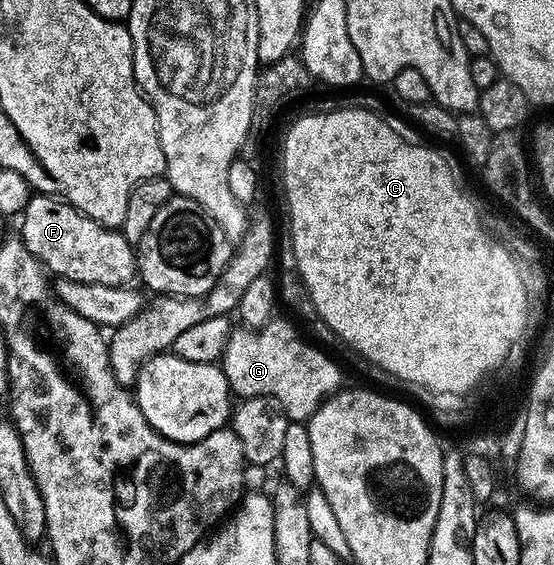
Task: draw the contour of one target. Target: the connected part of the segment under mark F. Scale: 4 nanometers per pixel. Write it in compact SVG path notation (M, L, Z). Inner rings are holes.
M33 195L26 203L19 221L20 240L40 260L49 274L74 279L78 283L102 283L103 285L128 285L131 277L137 276L138 253L125 239L123 232L116 227L99 225L92 217L85 217L67 199L61 199L59 196Z

